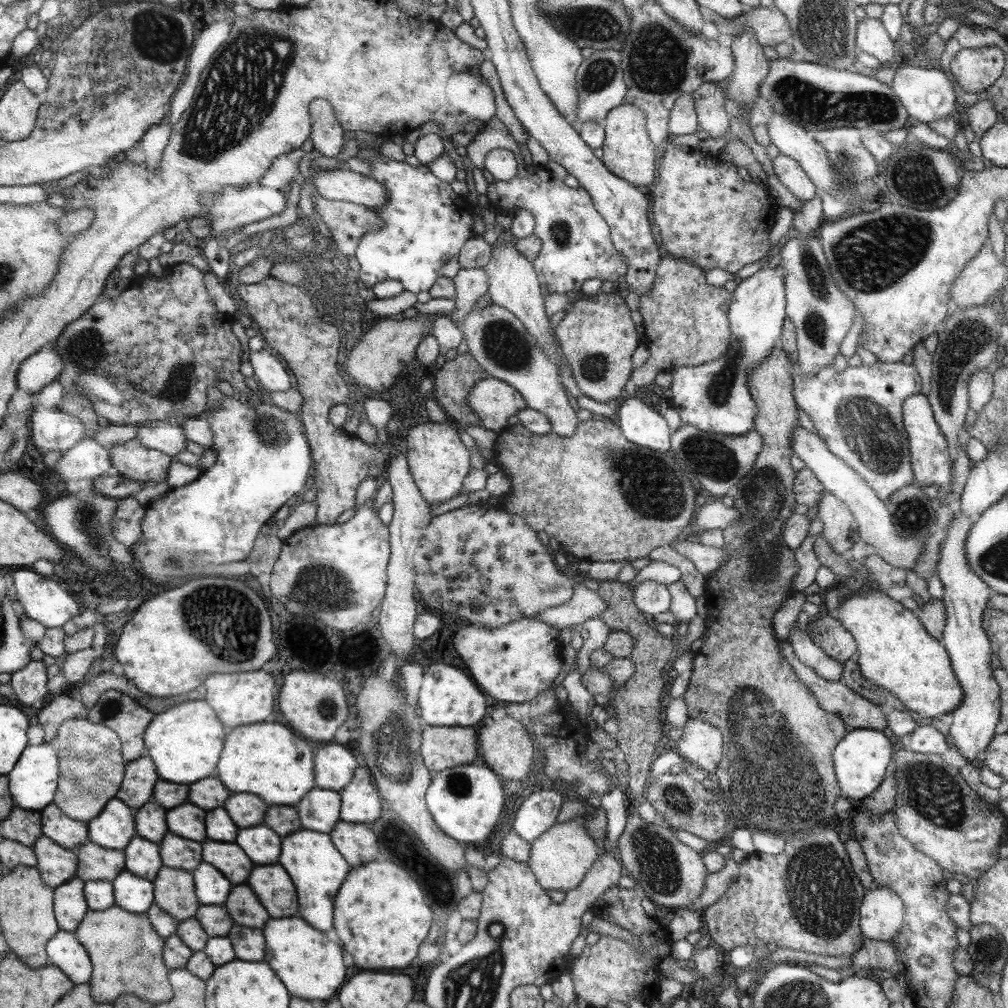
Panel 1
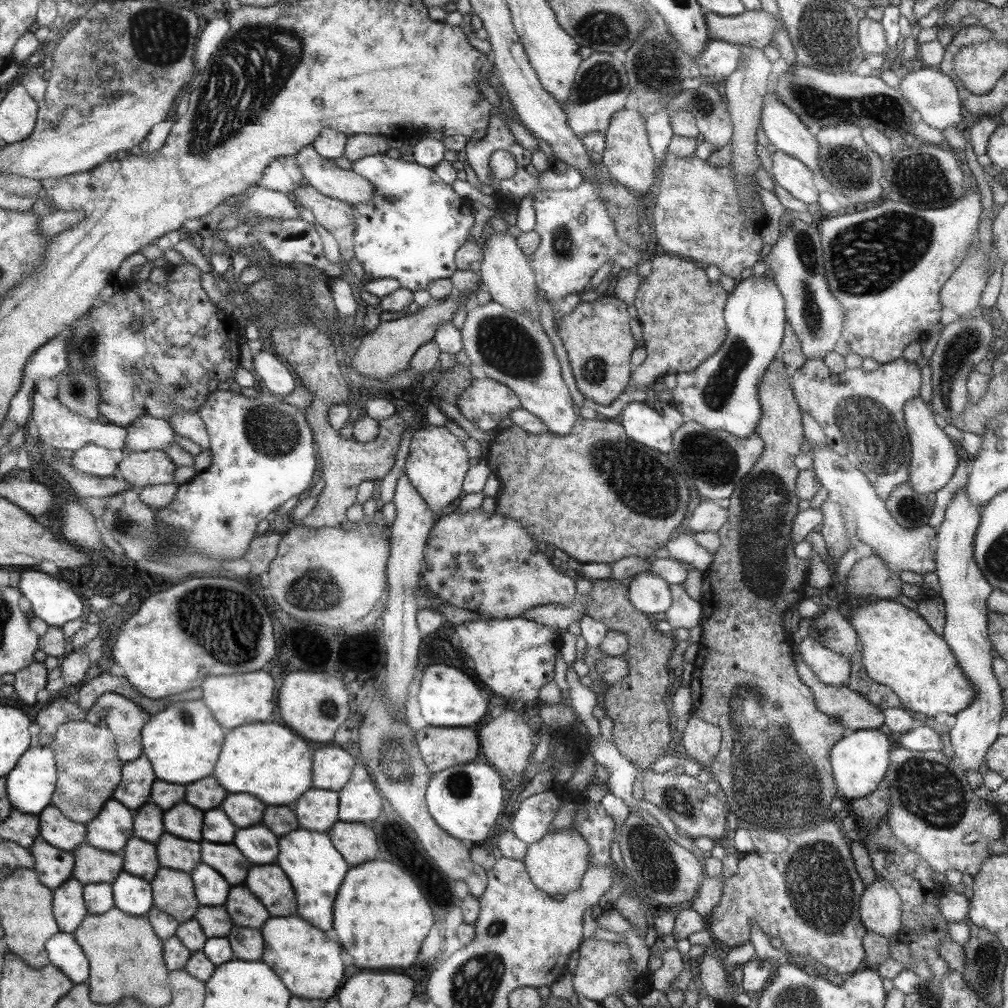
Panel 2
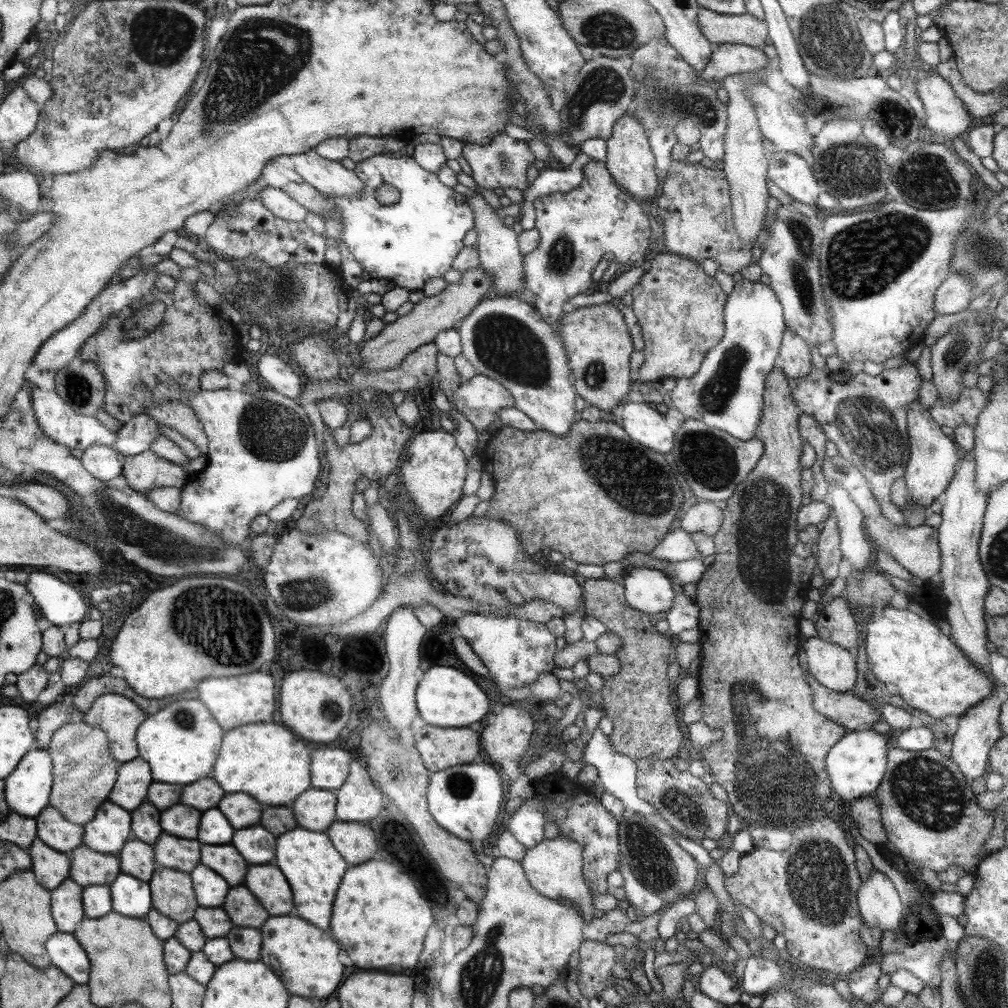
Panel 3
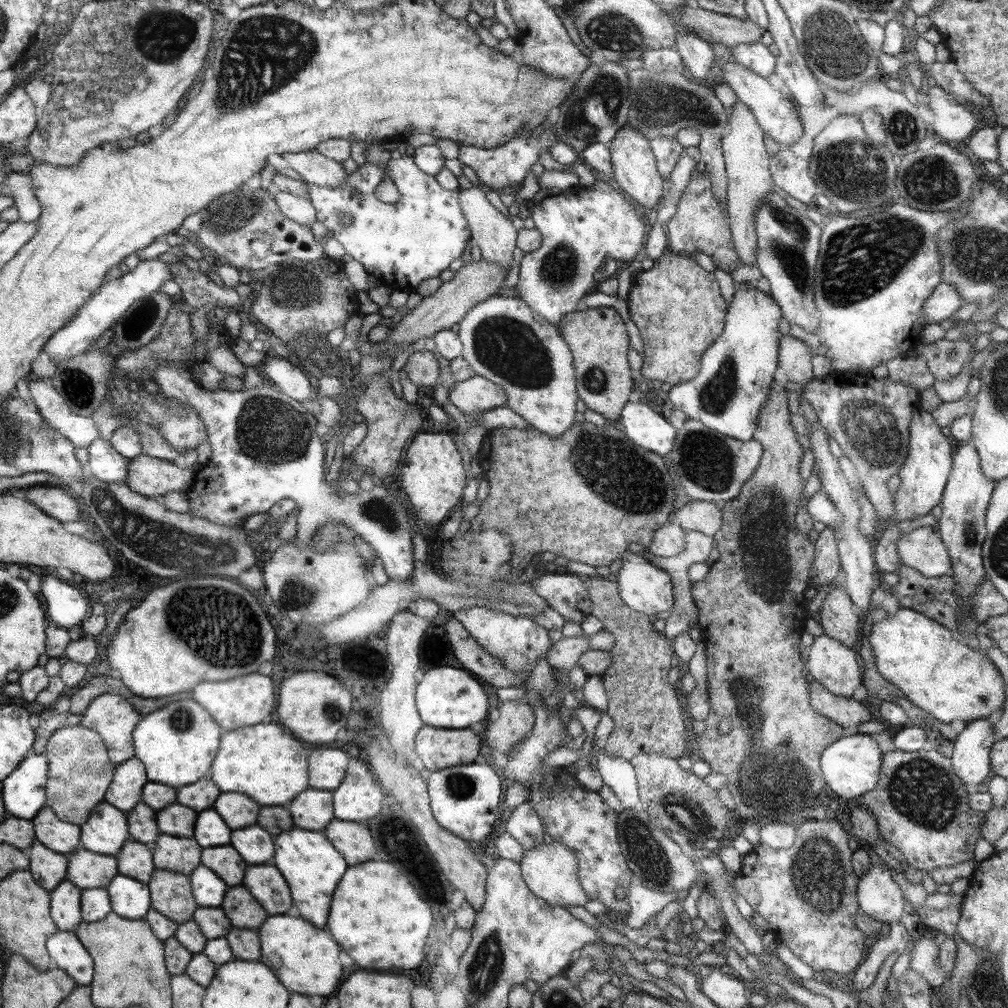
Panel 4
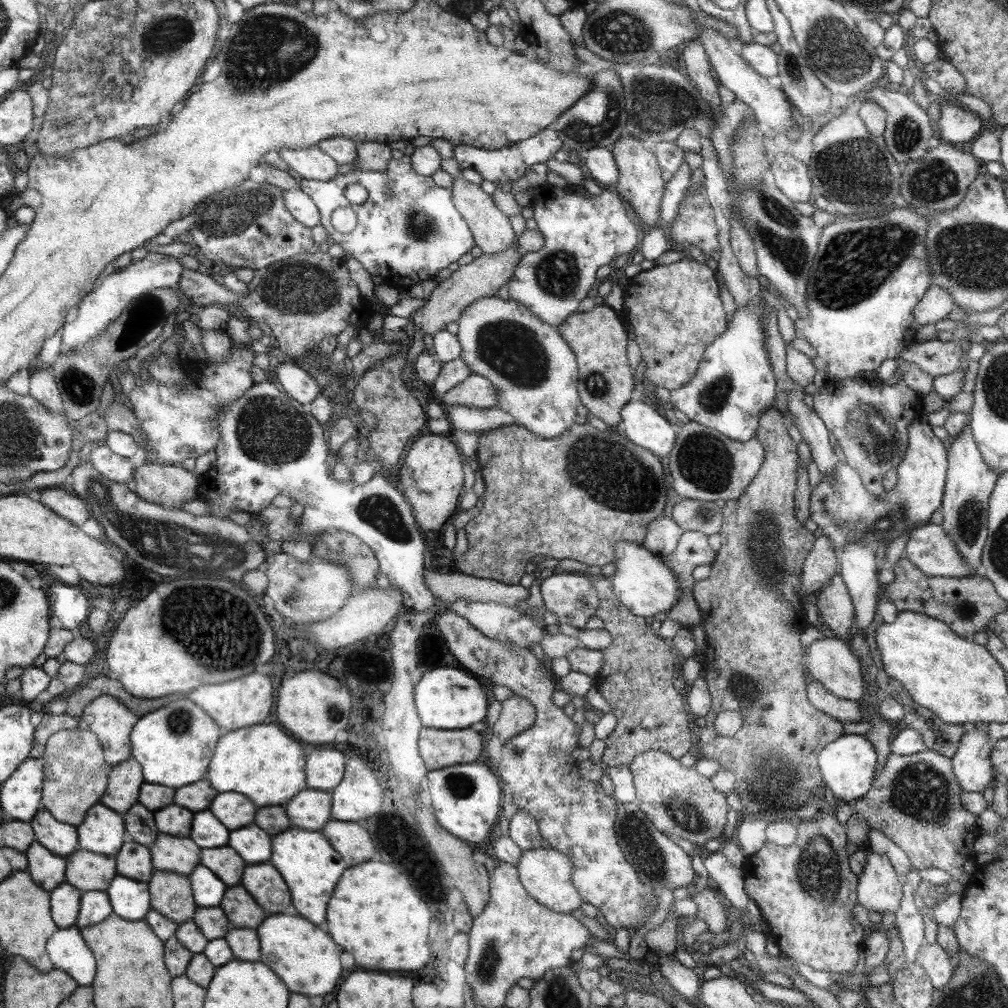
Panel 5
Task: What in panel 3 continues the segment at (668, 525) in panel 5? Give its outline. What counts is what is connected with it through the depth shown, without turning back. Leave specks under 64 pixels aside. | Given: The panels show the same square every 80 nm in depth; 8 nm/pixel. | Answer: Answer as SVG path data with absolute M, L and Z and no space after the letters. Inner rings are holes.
M678 526L670 529L649 555L669 563L701 557L697 547L693 544L690 533L685 532L684 529Z

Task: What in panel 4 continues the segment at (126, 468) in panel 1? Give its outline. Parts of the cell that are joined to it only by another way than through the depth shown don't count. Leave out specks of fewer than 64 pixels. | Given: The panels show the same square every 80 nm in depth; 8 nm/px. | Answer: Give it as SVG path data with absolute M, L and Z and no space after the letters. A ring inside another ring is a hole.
M138 454L127 463L126 484L141 496L151 497L163 503L162 496L168 492L179 492L186 498L195 472L189 467L179 468L173 463Z

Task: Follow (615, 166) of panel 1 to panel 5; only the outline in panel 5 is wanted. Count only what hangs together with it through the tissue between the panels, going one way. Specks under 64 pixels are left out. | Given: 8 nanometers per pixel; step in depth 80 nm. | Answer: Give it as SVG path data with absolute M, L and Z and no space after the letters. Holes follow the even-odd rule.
M631 135L619 137L612 145L612 157L618 172L616 183L613 185L614 190L620 192L620 195L629 201L629 206L637 213L638 219L647 229L657 226L664 194L664 179L659 176L660 168L657 168L658 162L655 162L654 153L645 149L642 142Z

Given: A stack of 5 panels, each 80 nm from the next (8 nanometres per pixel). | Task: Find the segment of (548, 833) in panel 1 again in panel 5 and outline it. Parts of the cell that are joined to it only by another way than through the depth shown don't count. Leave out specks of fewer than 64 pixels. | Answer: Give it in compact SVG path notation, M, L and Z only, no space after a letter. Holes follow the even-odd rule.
M538 847L529 851L521 851L516 868L519 870L520 883L528 891L529 896L534 897L553 912L571 914L573 910L579 908L583 901L572 883L572 871L575 869L565 853L555 851L550 847L548 849Z

